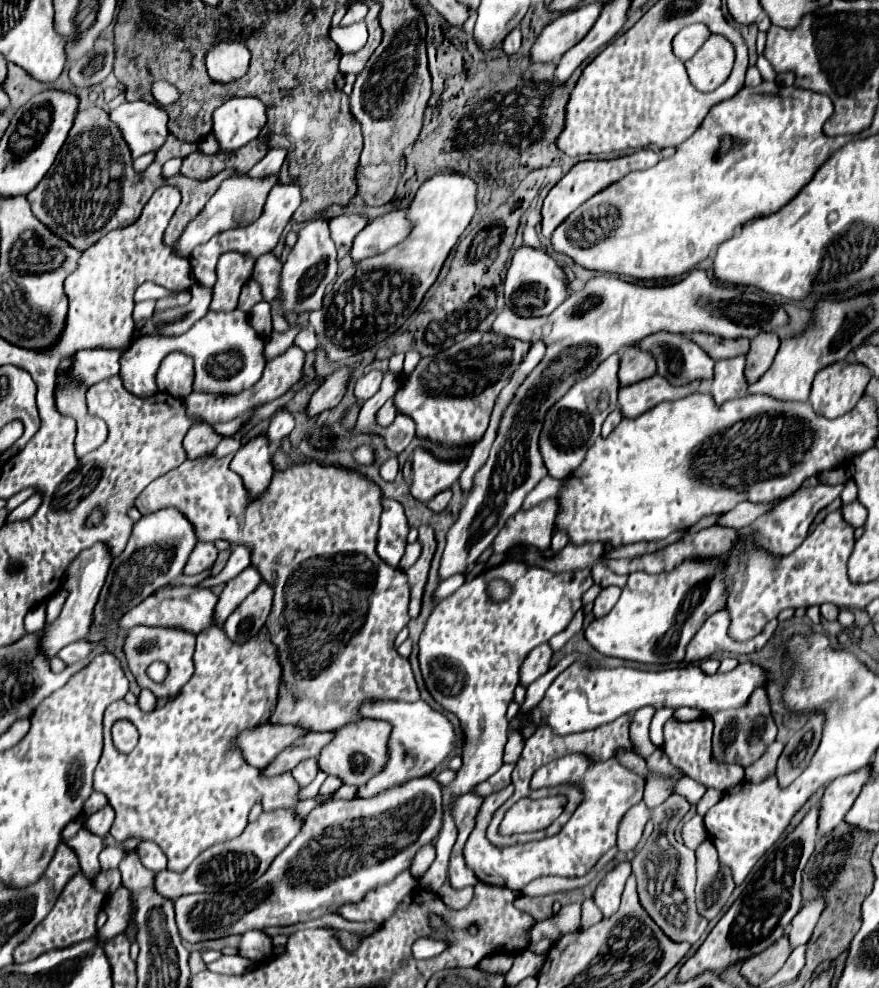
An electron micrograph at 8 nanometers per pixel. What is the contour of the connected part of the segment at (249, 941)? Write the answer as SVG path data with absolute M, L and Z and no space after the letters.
M260 930L248 931L239 942L239 956L258 963L271 956L271 940L267 940L265 932Z

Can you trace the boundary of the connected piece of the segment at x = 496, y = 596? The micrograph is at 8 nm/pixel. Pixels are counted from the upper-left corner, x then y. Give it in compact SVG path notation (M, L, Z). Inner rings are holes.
M499 579L491 581L487 590L493 600L503 600L511 593L509 584Z

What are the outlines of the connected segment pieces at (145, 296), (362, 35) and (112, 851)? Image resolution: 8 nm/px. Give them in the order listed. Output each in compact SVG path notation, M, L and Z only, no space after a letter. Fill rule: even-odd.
M145 282L145 284L141 284L141 286L137 288L134 295L134 301L135 303L139 303L145 300L159 300L159 298L169 296L169 294L173 294L173 292L161 288L161 286L153 284L153 282Z
M361 20L349 26L333 26L329 36L343 54L357 52L367 42L367 28L365 28L365 22Z
M121 845L105 847L99 855L100 871L106 872L118 868L121 860L123 860Z

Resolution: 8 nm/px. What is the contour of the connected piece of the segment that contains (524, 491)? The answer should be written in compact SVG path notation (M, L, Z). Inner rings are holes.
M695 268L687 278L665 286L639 286L611 274L599 274L587 280L579 292L573 292L553 314L543 318L519 318L511 309L504 309L493 322L494 332L523 341L543 340L547 350L545 358L517 388L503 412L489 458L475 474L459 520L447 534L439 568L441 580L453 574L467 576L505 522L521 510L525 496L547 476L539 454L539 434L545 414L605 358L657 332L707 332L723 338L755 338L759 332L771 332L783 324L787 324L787 314L771 296L759 296L745 286L719 286L703 268Z

